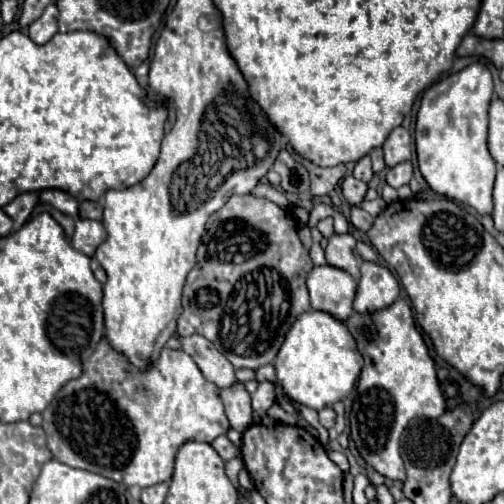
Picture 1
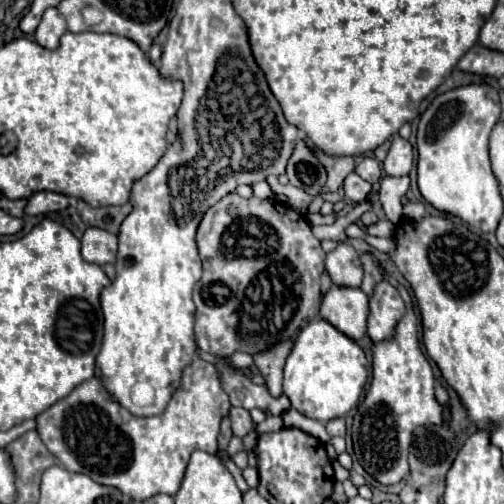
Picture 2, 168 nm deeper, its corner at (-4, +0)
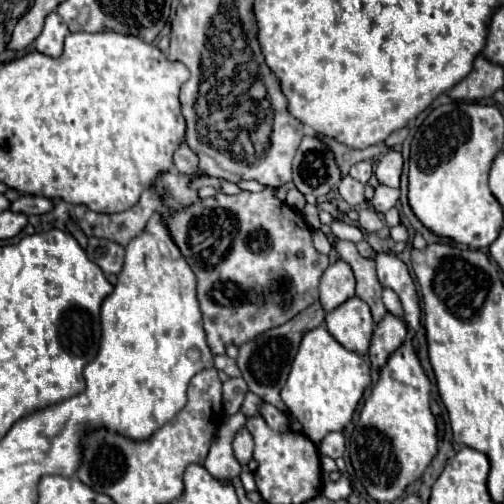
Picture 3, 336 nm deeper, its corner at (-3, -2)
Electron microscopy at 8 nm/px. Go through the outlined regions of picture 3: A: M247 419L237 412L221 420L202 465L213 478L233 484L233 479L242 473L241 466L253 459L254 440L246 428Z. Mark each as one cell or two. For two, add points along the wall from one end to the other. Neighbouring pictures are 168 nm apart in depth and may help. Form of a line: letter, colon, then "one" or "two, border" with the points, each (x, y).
A: two, border (245, 427), (233, 438), (231, 444), (234, 457), (242, 464)

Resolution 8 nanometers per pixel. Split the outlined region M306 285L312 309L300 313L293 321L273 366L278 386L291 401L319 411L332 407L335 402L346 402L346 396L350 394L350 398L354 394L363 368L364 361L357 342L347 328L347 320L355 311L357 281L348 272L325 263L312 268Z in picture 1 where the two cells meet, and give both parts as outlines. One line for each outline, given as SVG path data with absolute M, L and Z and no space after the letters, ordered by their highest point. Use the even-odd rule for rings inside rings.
M328 263L314 266L308 273L306 285L312 309L331 313L340 321L347 323L357 292L357 281L348 272L334 268Z
M319 309L300 313L281 344L273 366L278 386L285 395L302 406L319 411L354 394L364 361L347 323Z

